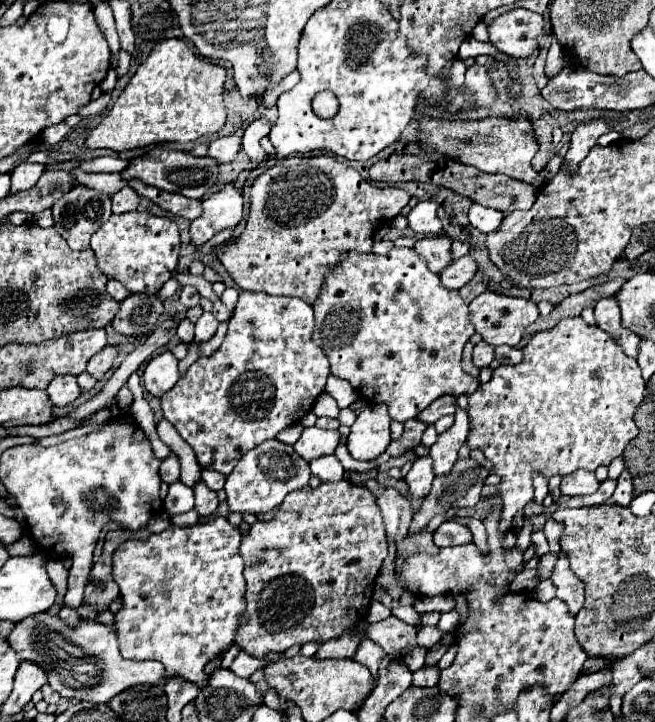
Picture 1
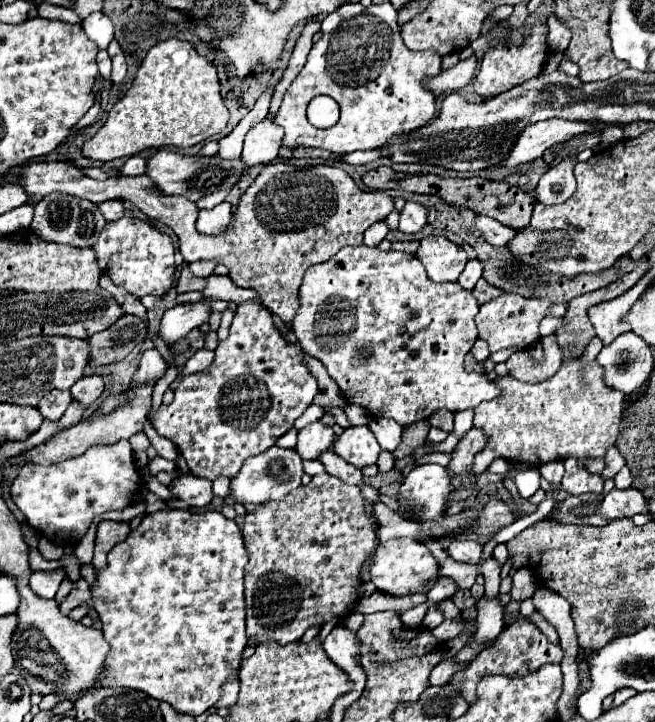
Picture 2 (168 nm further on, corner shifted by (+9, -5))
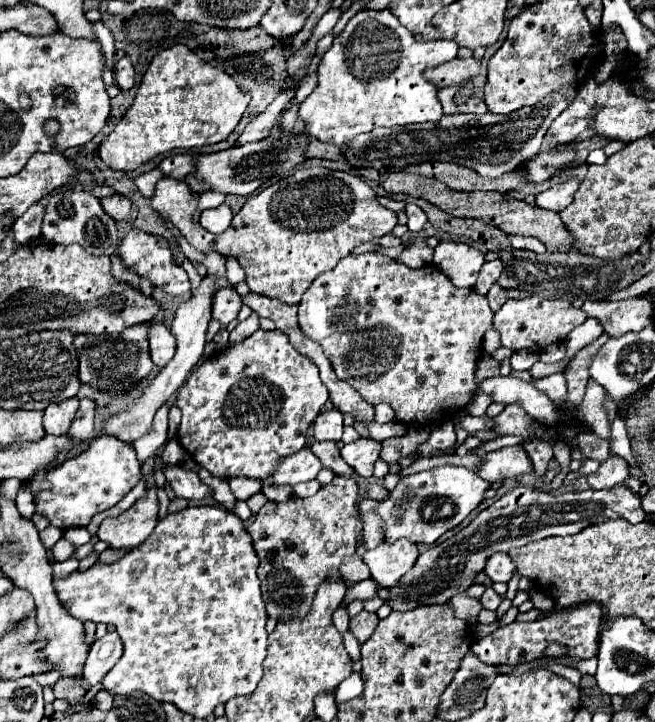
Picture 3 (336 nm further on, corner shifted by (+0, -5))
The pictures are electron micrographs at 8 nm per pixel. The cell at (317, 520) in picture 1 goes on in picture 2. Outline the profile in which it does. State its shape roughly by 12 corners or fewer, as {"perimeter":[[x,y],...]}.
{"perimeter":[[328,473],[246,515],[248,643],[348,617],[380,545]]}

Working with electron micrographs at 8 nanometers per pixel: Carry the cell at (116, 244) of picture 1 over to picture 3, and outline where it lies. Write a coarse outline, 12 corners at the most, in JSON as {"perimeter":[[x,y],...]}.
{"perimeter":[[133,229],[119,245],[125,265],[167,295],[191,291],[169,241]]}

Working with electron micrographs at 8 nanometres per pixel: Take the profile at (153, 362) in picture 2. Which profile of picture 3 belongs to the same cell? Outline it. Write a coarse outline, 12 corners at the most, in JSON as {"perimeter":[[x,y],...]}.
{"perimeter":[[165,323],[147,327],[149,353],[157,367],[175,355],[175,339]]}

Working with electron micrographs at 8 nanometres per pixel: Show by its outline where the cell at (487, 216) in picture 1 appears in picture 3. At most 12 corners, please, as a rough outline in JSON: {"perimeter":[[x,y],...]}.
{"perimeter":[[511,235],[515,249],[527,249],[533,253],[543,253],[545,245],[531,237]]}

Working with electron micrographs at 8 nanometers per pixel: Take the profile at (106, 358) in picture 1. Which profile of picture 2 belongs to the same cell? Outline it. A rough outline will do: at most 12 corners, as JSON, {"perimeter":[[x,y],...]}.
{"perimeter":[[84,375],[70,389],[90,407],[102,395],[100,375]]}

